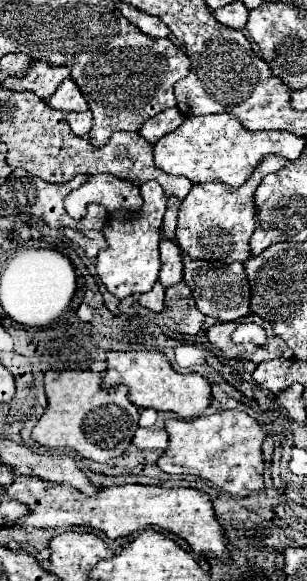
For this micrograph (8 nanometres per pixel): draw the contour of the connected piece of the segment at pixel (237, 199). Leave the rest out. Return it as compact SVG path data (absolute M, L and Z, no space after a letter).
M265 155L255 171L249 175L247 183L243 183L237 189L229 189L227 183L209 181L201 185L193 185L189 195L181 201L179 207L179 223L177 223L177 235L179 247L191 257L191 259L207 259L207 261L223 261L223 263L235 263L235 261L247 261L251 257L249 239L255 231L255 189L259 181L267 173L277 173L289 163L289 159L283 159L279 155Z

